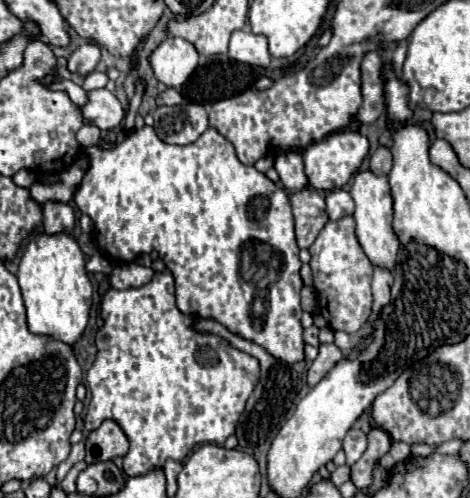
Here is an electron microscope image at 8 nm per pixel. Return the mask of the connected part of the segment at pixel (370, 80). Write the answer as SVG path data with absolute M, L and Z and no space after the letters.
M368 52L360 66L364 102L356 114L356 118L364 124L372 124L384 114L384 82L380 78L380 68L382 56L378 52Z

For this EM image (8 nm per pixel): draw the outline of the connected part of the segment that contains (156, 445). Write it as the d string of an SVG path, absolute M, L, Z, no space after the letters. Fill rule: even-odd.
M170 272L154 274L152 282L144 284L146 292L140 294L138 288L108 290L102 300L102 320L104 326L96 334L98 356L92 364L92 376L88 370L88 388L92 392L92 402L86 414L86 430L96 430L106 418L120 424L128 436L130 450L124 458L126 476L144 476L156 468L164 468L166 460L182 462L190 450L198 444L212 442L224 444L224 440L234 434L238 418L244 410L248 396L252 394L256 380L260 378L258 360L232 348L226 340L218 336L192 332L192 318L184 316L174 302L174 278ZM182 336L184 344L178 342Z

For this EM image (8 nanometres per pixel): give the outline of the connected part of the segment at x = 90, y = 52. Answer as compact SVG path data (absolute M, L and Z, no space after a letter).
M90 42L88 46L80 46L72 52L72 56L68 58L68 70L86 76L96 68L98 60L100 60L100 46Z

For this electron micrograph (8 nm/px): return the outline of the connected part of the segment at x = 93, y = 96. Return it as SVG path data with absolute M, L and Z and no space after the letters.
M106 88L88 92L88 104L82 108L84 122L94 122L100 130L114 130L124 120L120 100Z

